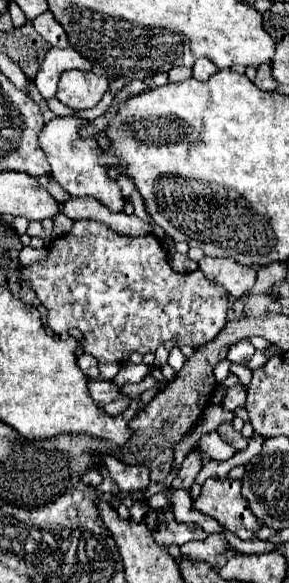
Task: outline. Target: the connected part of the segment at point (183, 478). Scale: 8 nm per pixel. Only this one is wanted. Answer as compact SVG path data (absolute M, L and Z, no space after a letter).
M198 447L196 449L192 449L190 453L188 453L188 457L184 459L184 463L182 463L182 467L180 467L180 471L178 471L178 477L174 479L174 483L170 485L170 487L174 487L174 489L178 489L178 487L188 487L190 489L190 485L194 483L194 477L198 475L198 471L200 471L200 467L202 467L202 451L198 451Z

